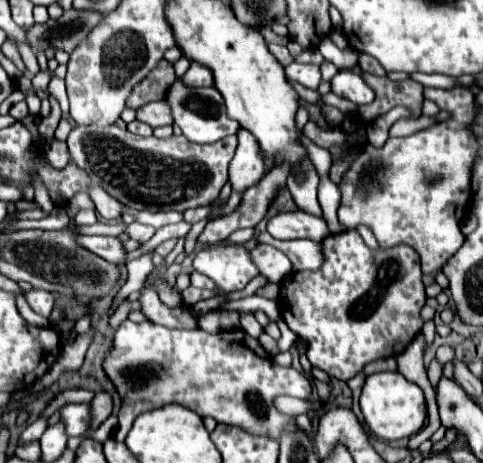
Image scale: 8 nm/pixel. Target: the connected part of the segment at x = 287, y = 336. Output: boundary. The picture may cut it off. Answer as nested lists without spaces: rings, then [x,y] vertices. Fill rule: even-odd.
[[[282,319],[278,321],[278,327],[280,327],[280,331],[282,331],[282,337],[278,339],[278,349],[280,349],[280,351],[288,351],[288,349],[294,345],[296,335],[288,329],[288,325],[286,325]]]

